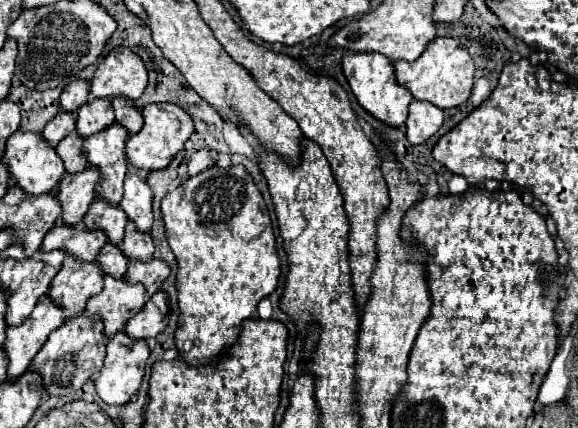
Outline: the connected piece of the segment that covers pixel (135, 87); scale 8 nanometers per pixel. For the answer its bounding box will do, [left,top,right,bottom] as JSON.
[91,46,147,100]

